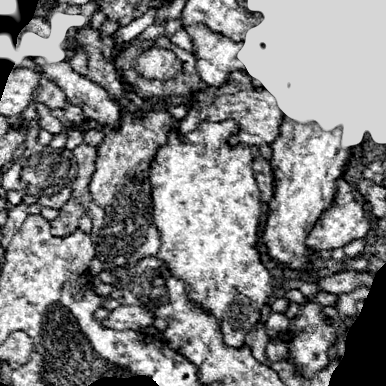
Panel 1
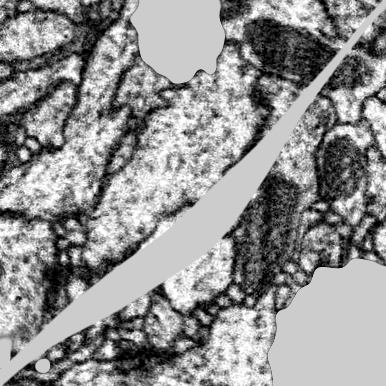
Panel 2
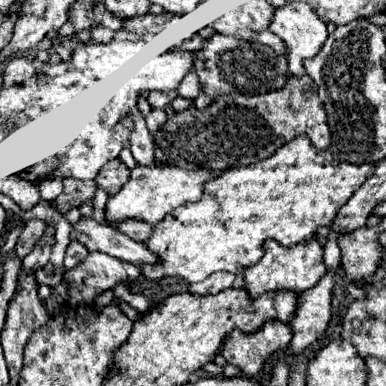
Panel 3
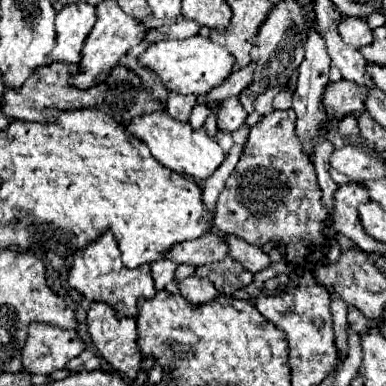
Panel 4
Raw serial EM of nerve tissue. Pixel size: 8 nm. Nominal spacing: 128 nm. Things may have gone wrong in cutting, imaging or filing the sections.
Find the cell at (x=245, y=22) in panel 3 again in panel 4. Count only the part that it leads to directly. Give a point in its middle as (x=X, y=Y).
(x=116, y=34)

